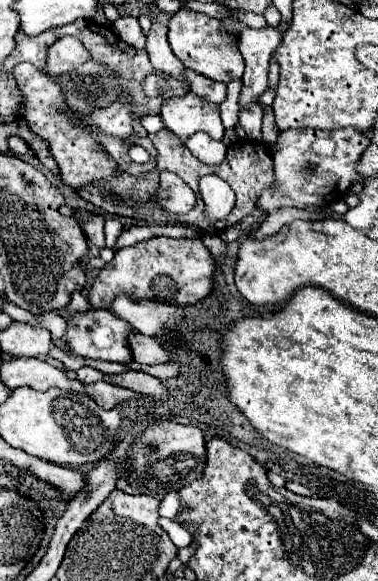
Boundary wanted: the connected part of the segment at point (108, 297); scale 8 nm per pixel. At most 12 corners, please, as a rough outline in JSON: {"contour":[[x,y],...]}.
{"contour":[[199,237],[123,247],[97,275],[93,309],[119,293],[171,305],[209,295]]}

